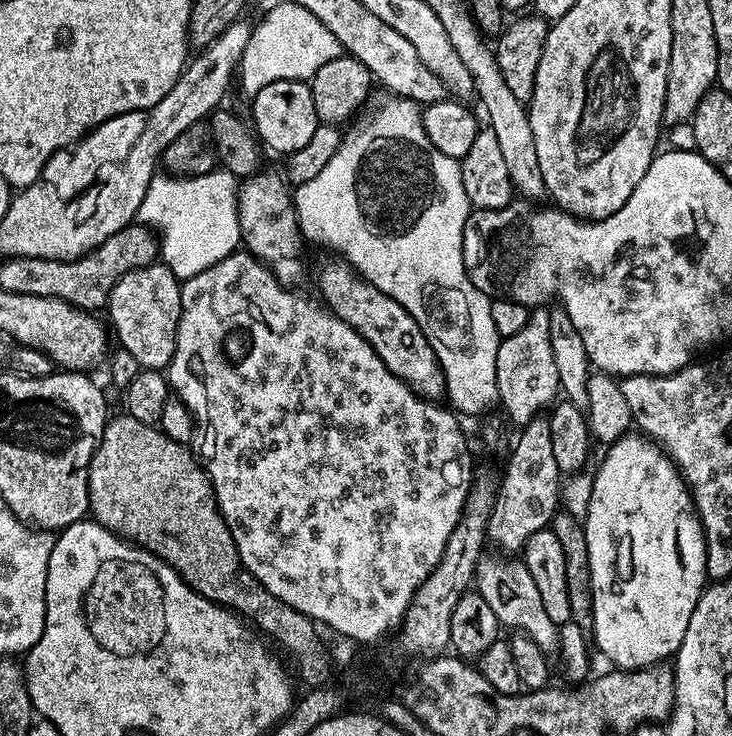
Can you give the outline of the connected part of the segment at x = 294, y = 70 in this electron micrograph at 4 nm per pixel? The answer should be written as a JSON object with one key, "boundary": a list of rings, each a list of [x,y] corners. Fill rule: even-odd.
{"boundary":[[[295,2],[288,4],[276,4],[260,22],[256,22],[250,34],[250,42],[246,42],[246,50],[240,59],[238,69],[238,88],[245,92],[248,98],[258,94],[258,90],[262,90],[262,86],[266,86],[270,82],[278,82],[279,80],[302,80],[311,81],[312,76],[321,68],[326,66],[326,62],[330,62],[334,58],[338,58],[342,54],[342,49],[338,38],[334,36],[314,16],[310,14],[310,10],[306,10],[302,6],[298,6]]]}

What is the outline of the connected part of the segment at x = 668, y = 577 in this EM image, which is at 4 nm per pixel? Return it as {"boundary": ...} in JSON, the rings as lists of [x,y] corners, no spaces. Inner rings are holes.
{"boundary":[[[629,434],[618,438],[607,445],[604,461],[594,468],[592,489],[590,490],[590,510],[582,521],[586,534],[586,550],[590,550],[590,582],[592,583],[592,627],[590,629],[594,648],[609,660],[616,670],[631,670],[633,668],[650,668],[659,665],[667,658],[675,657],[676,651],[682,646],[682,638],[686,638],[686,626],[690,626],[690,614],[694,614],[694,606],[698,606],[700,595],[704,592],[709,579],[706,566],[706,542],[704,528],[700,525],[700,516],[696,513],[696,504],[692,493],[688,491],[676,463],[670,459],[667,452],[654,440],[643,434]]]}

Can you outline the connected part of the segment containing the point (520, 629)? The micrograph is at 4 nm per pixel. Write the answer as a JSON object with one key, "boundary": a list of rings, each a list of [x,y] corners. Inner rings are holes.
{"boundary":[[[488,554],[477,562],[475,591],[488,603],[490,610],[494,610],[494,618],[498,618],[501,626],[513,628],[513,633],[529,636],[544,653],[555,653],[560,647],[560,629],[546,615],[542,597],[538,595],[538,585],[534,583],[530,570],[524,565],[523,559],[496,556]]]}

